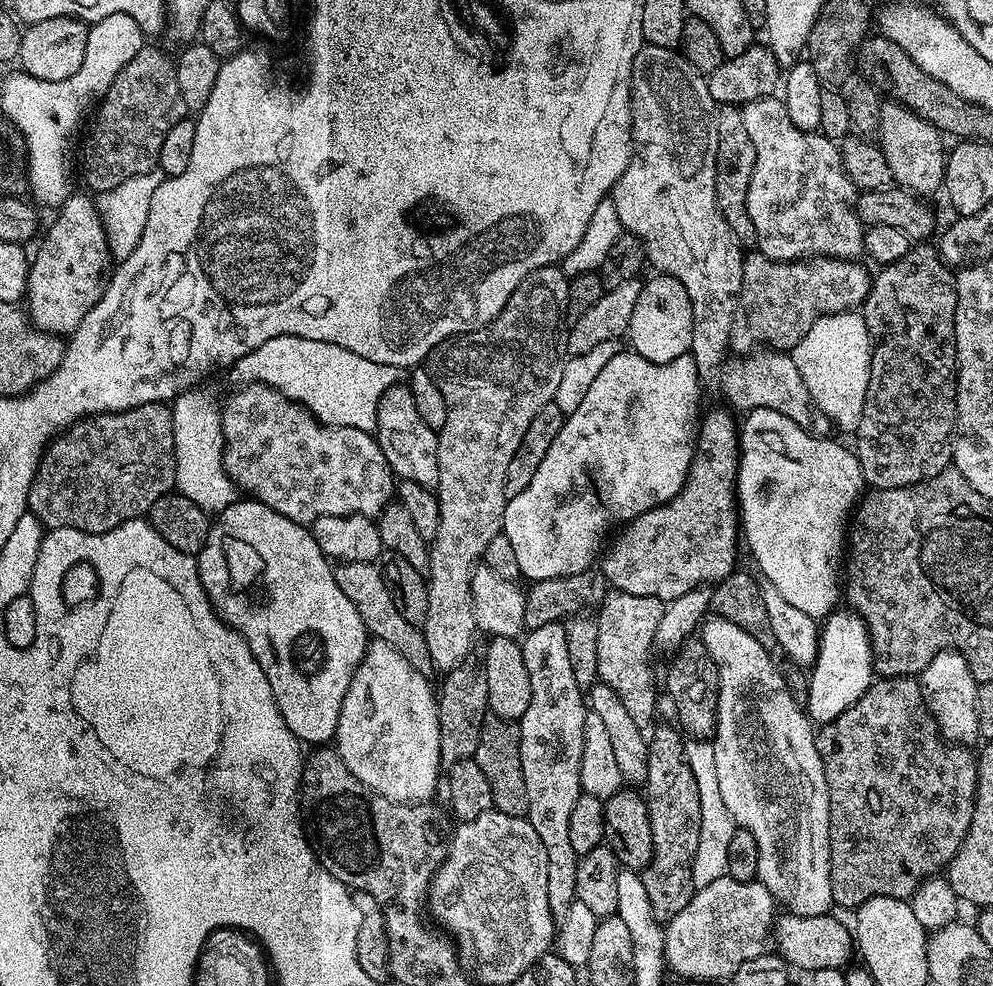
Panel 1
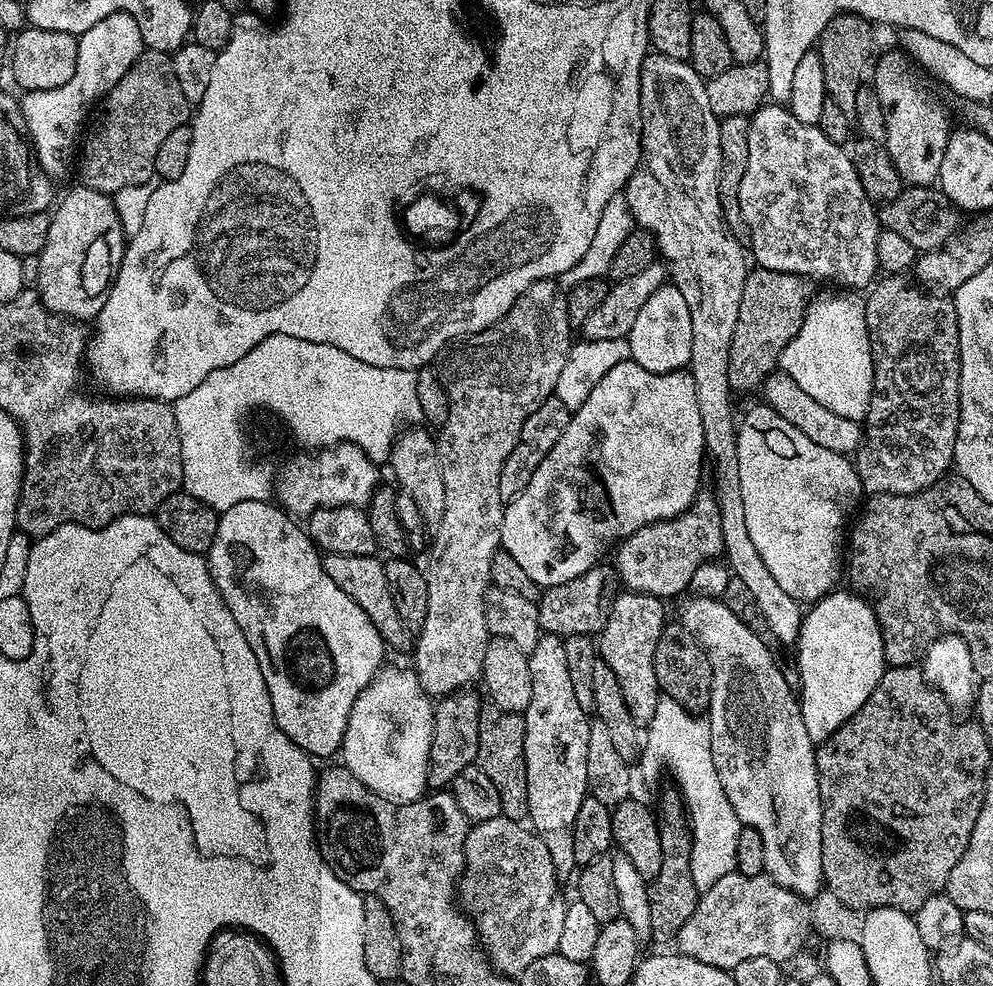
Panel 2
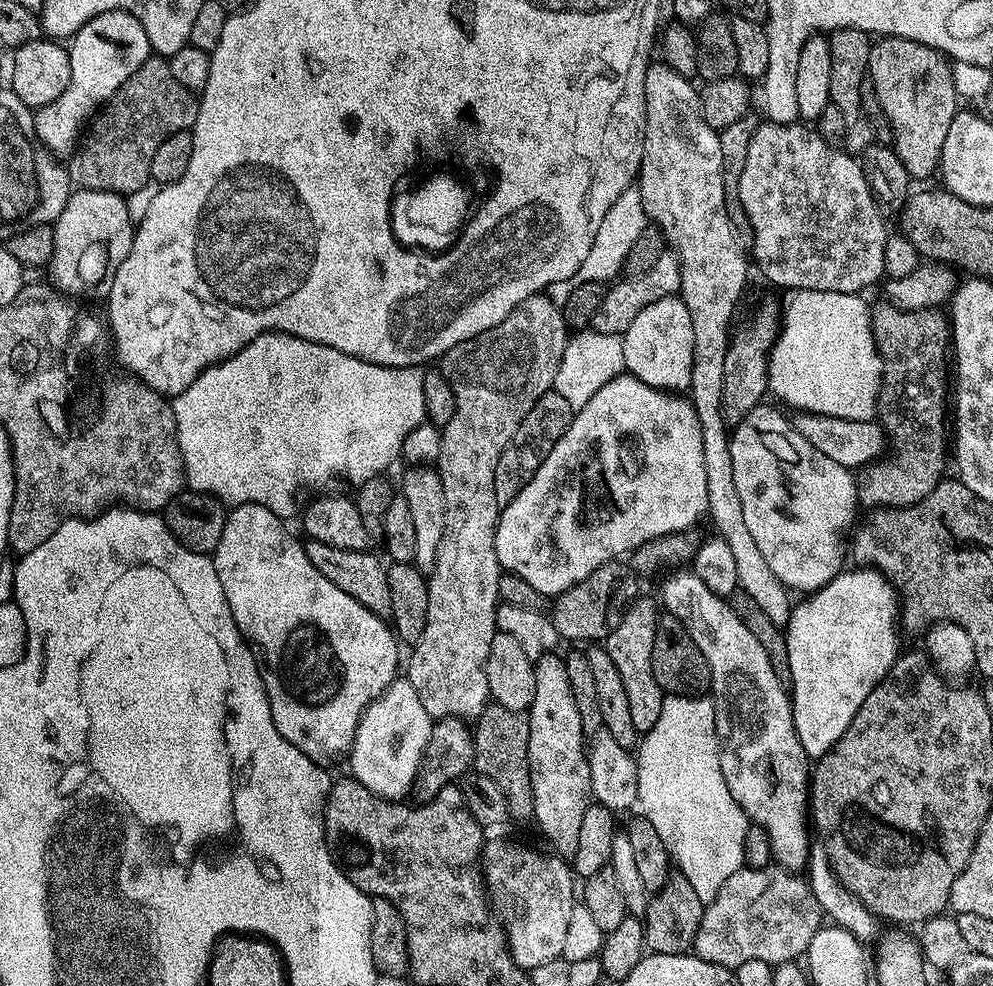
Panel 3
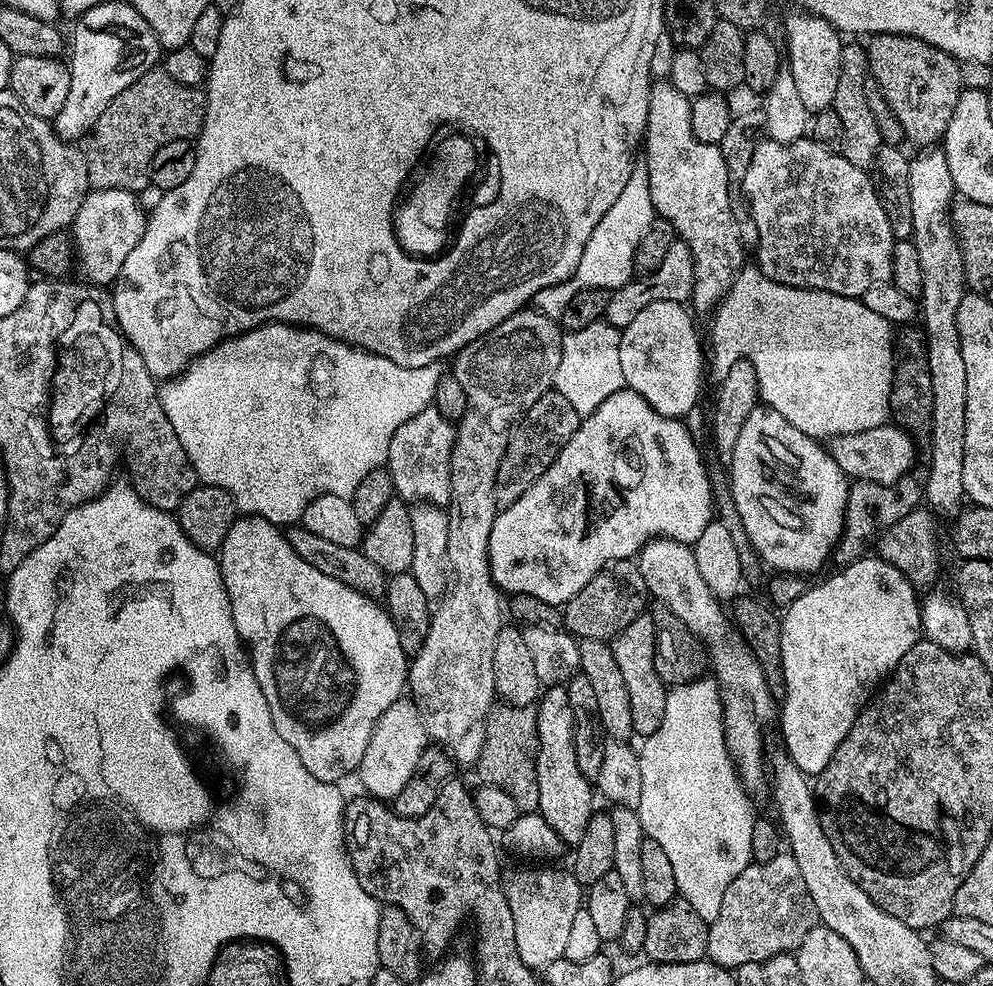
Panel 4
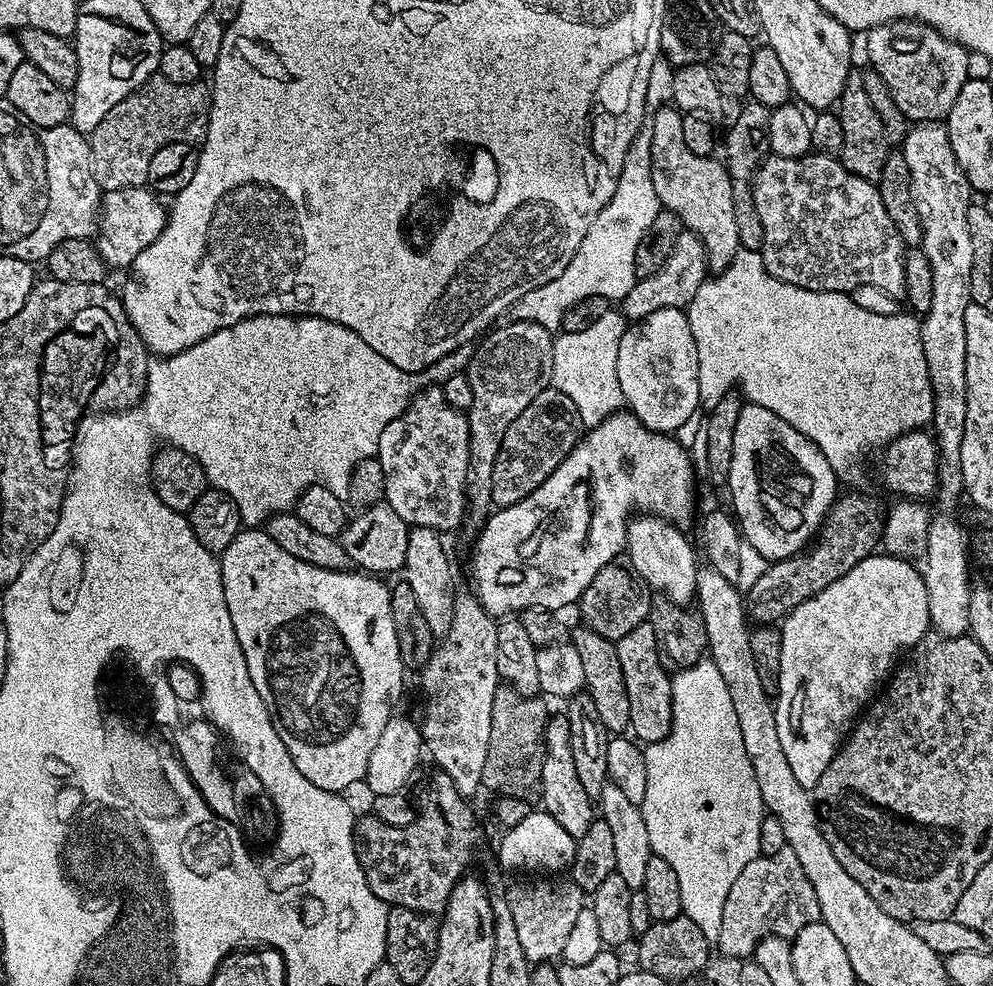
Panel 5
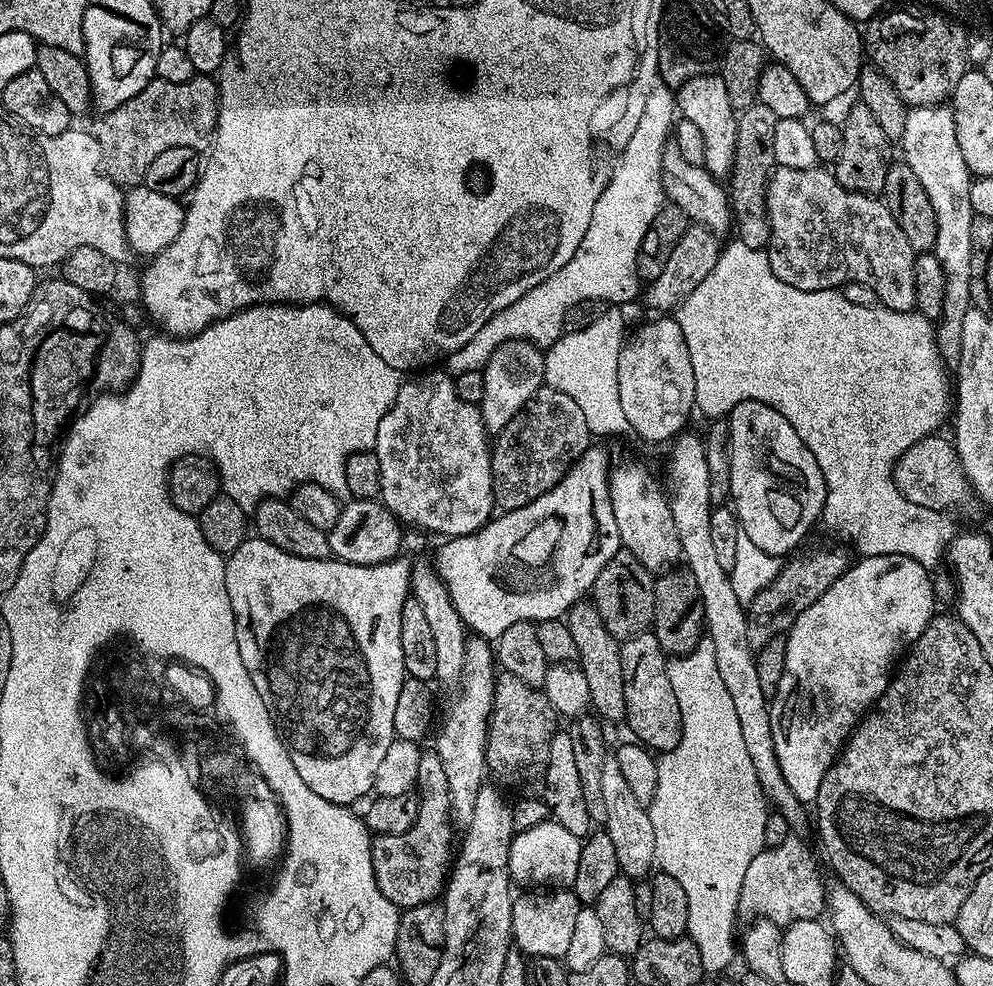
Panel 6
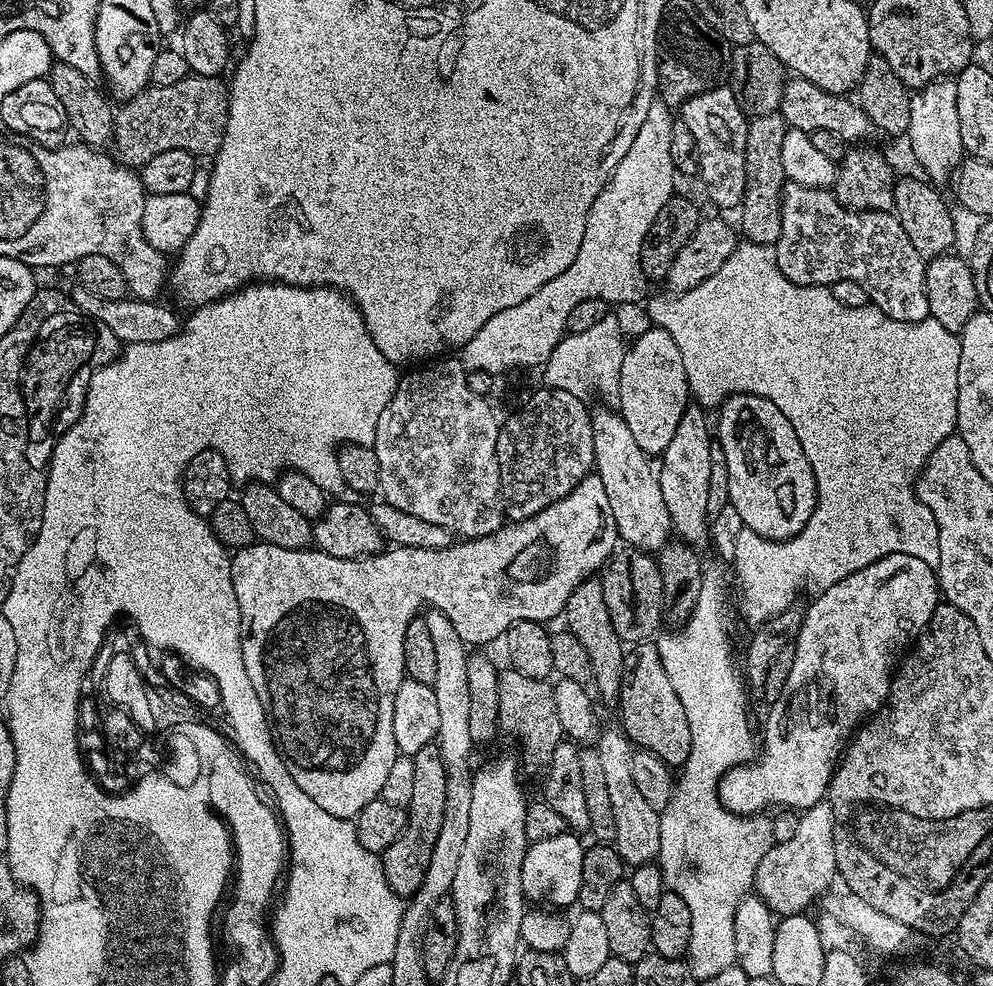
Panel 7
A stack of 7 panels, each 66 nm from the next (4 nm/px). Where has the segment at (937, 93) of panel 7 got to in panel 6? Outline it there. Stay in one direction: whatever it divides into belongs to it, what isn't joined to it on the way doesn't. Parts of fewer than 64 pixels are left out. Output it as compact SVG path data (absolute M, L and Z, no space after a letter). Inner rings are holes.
M947 103L931 104L921 108L909 107L906 118L906 131L898 142L898 148L904 151L903 163L914 170L927 198L934 208L934 218L937 220L937 238L934 251L938 262L942 262L942 270L946 278L946 290L942 302L942 314L936 330L936 351L940 352L945 361L959 361L962 350L962 318L973 307L972 303L972 226L974 213L970 202L970 190L972 189L972 171L966 166L966 158L962 158L962 150L958 147L958 130L954 126L954 114Z

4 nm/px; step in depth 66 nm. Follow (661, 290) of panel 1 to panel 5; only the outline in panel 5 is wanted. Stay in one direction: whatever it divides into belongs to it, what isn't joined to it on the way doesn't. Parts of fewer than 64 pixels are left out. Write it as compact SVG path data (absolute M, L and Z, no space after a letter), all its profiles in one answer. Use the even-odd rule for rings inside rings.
M683 308L654 310L646 318L629 323L618 346L617 372L623 403L627 411L637 416L650 430L679 433L679 428L696 412L702 400L698 390L698 346L694 346L695 334L690 330L687 311Z

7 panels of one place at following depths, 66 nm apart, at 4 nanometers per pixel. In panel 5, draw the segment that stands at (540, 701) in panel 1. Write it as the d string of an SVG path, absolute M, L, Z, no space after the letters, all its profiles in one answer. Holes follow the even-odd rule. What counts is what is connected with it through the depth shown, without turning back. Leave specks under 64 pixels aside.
M553 715L544 728L544 761L542 762L542 808L578 841L594 818L594 800L582 790L582 782L574 771L574 754L570 754L570 726L567 715Z

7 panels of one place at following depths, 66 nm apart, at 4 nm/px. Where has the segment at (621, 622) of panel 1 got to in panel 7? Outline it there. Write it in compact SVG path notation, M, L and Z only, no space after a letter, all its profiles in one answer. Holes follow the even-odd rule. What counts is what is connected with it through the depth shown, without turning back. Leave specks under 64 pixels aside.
M655 643L633 644L625 651L618 707L619 727L637 749L653 752L666 765L683 766L692 745L690 722L686 722L686 710L682 710Z

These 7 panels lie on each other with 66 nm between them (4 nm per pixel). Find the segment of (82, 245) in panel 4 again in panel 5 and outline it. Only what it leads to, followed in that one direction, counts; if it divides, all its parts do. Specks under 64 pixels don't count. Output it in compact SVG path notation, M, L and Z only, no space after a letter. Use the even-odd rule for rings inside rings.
M147 187L103 193L94 243L109 269L127 269L132 259L142 250L146 250L146 246L150 246L150 242L154 242L158 234L162 234L166 223L166 208L160 203L161 197Z

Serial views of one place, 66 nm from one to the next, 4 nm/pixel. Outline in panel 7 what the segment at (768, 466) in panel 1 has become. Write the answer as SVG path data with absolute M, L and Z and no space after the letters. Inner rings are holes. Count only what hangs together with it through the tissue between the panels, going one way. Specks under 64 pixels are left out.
M734 394L728 396L722 401L718 415L720 415L720 421L715 421L714 424L714 436L718 443L722 446L724 451L724 461L726 462L726 470L728 471L728 477L730 478L730 498L729 504L734 506L734 510L738 510L738 515L742 517L745 529L753 536L761 536L766 538L769 542L773 540L791 541L792 537L799 536L800 532L807 528L810 522L810 514L814 514L814 506L816 505L816 483L814 482L814 474L810 470L810 462L808 461L808 455L802 450L802 442L794 434L794 426L790 422L786 422L786 414L782 414L782 410L778 410L778 406L774 406L774 402L770 402L766 398L762 398L758 394Z

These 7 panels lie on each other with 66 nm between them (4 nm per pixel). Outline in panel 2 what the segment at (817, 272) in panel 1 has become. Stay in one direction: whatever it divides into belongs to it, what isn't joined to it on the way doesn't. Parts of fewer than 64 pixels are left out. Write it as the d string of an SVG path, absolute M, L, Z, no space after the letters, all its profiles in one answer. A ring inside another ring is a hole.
M756 266L749 271L746 282L742 286L742 306L738 306L738 326L734 326L734 342L730 342L730 386L733 393L752 392L761 387L765 376L772 375L777 371L778 361L782 350L792 343L794 334L800 332L804 321L804 310L810 303L808 297L809 281L802 276L786 274L778 270L766 270Z

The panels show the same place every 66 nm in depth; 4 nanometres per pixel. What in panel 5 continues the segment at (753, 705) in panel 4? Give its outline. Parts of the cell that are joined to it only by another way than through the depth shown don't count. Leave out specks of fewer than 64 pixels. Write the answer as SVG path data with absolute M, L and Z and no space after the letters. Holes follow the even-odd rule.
M640 514L628 521L626 560L640 577L648 583L653 593L670 598L675 604L691 605L696 599L696 570L698 552L683 536L681 529L661 516Z

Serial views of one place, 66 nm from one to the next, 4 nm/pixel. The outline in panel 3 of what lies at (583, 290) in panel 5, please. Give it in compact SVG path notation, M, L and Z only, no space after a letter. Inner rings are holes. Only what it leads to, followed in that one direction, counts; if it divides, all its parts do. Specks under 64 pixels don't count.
M633 186L622 190L618 194L618 202L606 210L606 218L602 218L602 226L598 226L598 235L594 237L594 246L590 246L590 254L586 254L586 259L582 261L582 266L570 278L562 282L554 282L546 289L546 295L553 302L563 306L566 298L577 286L582 286L582 282L612 282L623 273L626 254L630 254L630 246L634 246L634 241L638 239L638 234L642 234L644 228L649 227L650 221L648 215L644 213L642 206L642 194L639 187Z

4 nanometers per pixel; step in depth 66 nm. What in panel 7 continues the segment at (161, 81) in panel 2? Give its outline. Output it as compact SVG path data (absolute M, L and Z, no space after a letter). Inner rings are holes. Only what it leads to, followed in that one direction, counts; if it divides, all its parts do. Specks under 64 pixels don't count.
M190 74L182 78L182 82L174 82L174 86L152 84L132 99L123 101L114 112L110 141L111 147L116 147L115 159L125 168L139 170L154 154L162 154L162 150L186 150L197 158L211 157L220 148L228 121L228 84L222 81L220 76Z

